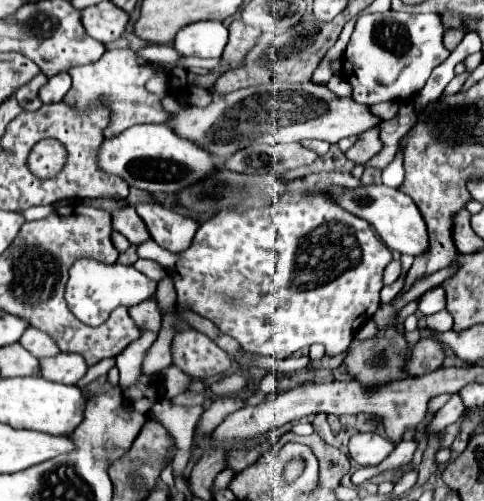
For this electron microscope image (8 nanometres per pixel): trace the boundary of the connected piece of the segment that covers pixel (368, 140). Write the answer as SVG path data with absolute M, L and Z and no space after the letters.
M372 127L358 137L358 141L346 151L346 157L358 165L364 165L380 151L380 147L382 143L378 137L378 127Z

